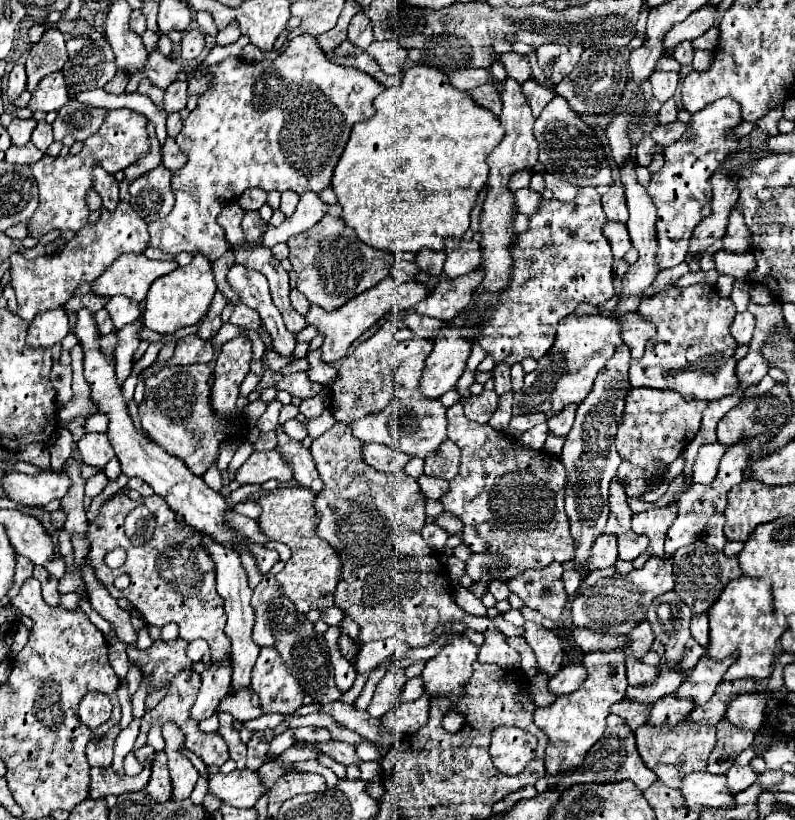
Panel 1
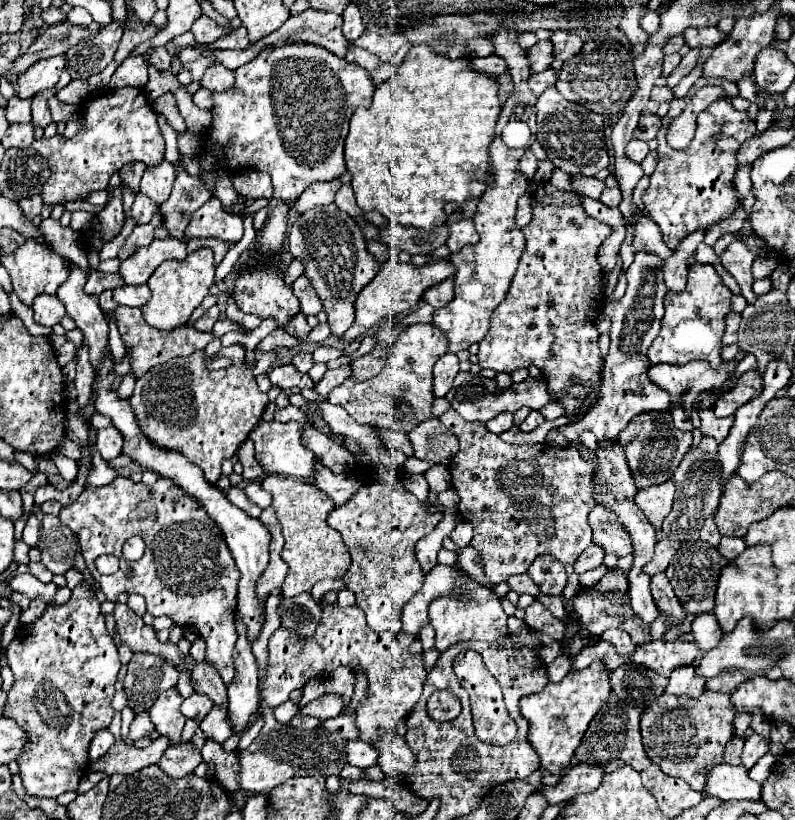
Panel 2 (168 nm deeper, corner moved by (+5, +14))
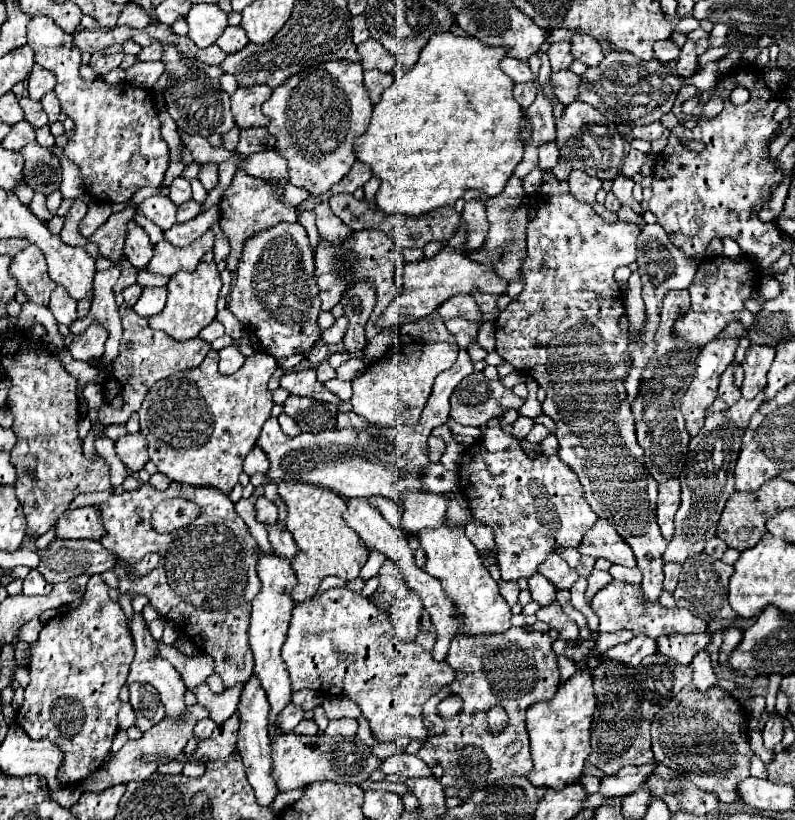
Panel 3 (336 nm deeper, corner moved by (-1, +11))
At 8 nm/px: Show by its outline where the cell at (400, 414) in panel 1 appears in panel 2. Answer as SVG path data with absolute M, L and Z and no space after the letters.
M424 323L410 325L400 335L398 343L388 349L388 355L386 355L386 361L384 361L384 369L376 377L370 377L368 381L352 381L352 379L348 379L340 387L332 389L328 393L328 399L330 399L330 403L344 407L346 413L354 421L358 421L360 425L388 427L388 429L396 429L396 431L408 433L408 429L414 429L420 421L424 421L424 417L432 417L432 413L430 413L430 407L432 407L432 401L434 401L434 395L432 395L432 367L446 351L448 351L448 337L444 337L444 333L440 329L436 329L430 323L426 323L426 325Z

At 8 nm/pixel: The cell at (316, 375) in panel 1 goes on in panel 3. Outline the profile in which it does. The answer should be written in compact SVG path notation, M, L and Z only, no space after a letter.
M338 318L328 330L322 332L320 340L322 340L324 344L340 344L340 342L342 342L342 336L344 336L344 332L346 332L346 326L348 326L348 320L346 320L346 318Z

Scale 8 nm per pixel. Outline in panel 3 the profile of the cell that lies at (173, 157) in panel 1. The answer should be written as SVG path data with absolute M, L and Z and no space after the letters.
M188 200L186 204L180 204L180 206L178 206L176 220L178 220L178 222L188 222L188 220L192 220L194 216L198 216L200 210L202 210L202 204L200 204L200 202Z

